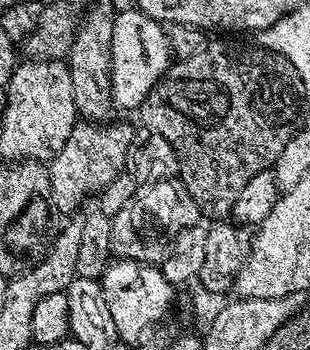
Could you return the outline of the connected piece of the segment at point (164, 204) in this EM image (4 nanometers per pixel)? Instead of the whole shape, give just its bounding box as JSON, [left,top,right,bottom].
[111,180,202,262]

